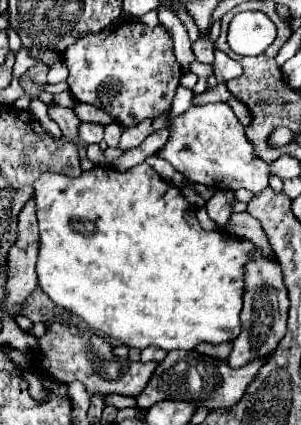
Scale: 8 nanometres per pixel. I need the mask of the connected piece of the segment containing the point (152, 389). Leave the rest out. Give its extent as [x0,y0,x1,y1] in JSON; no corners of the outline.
[135,351,267,409]

